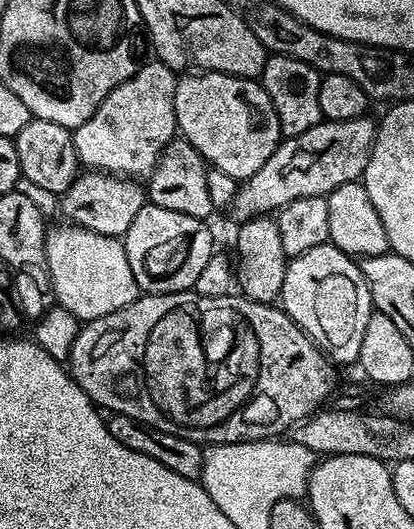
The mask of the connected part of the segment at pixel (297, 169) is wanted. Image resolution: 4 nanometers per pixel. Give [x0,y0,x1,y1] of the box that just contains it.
[229,117,376,221]

